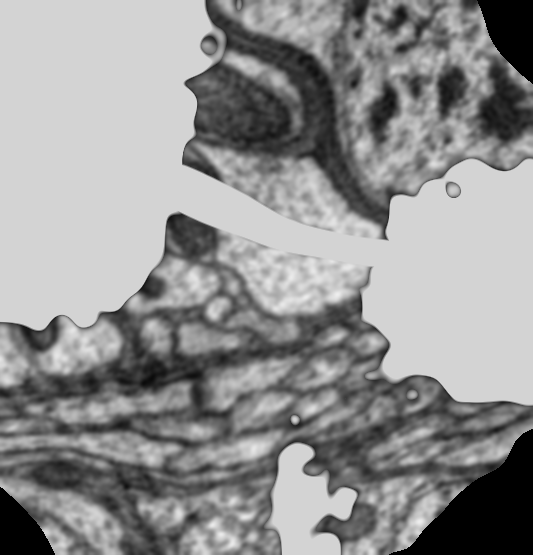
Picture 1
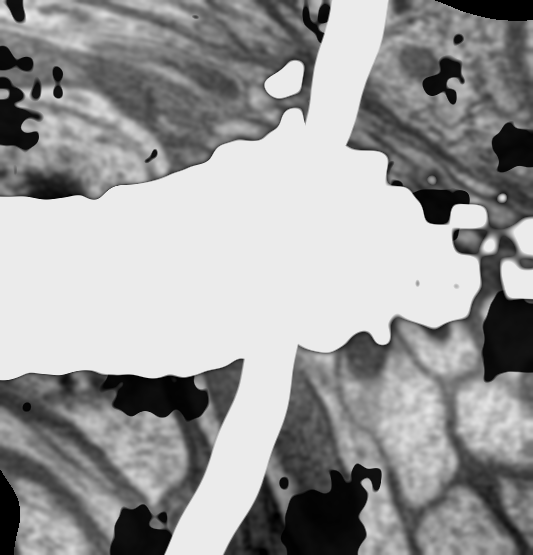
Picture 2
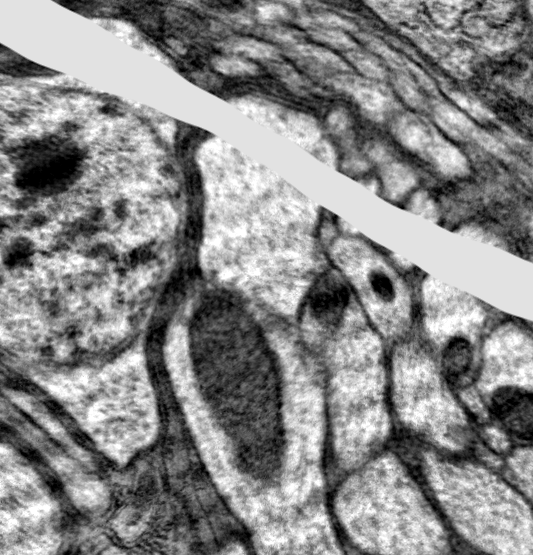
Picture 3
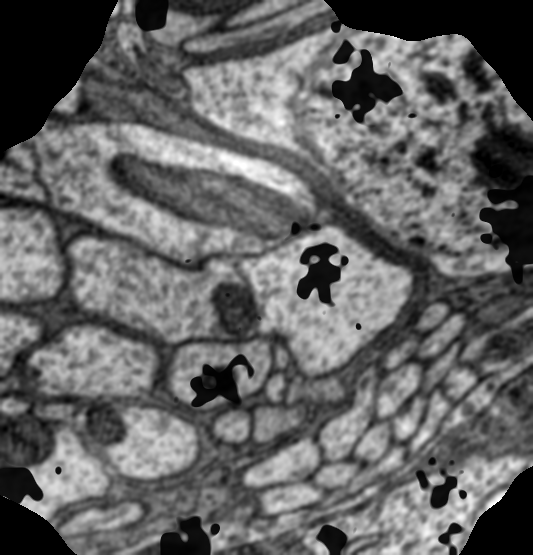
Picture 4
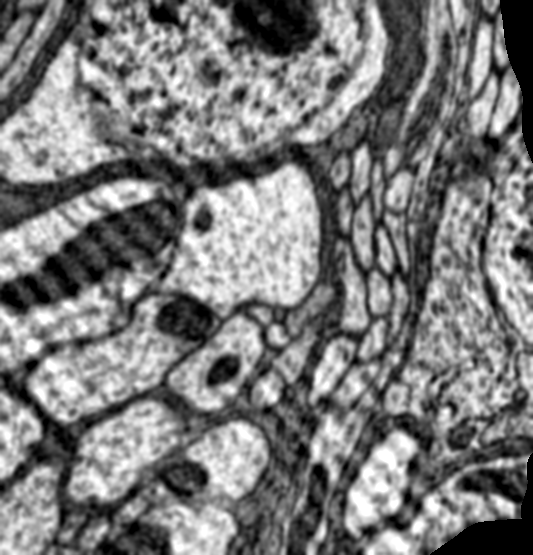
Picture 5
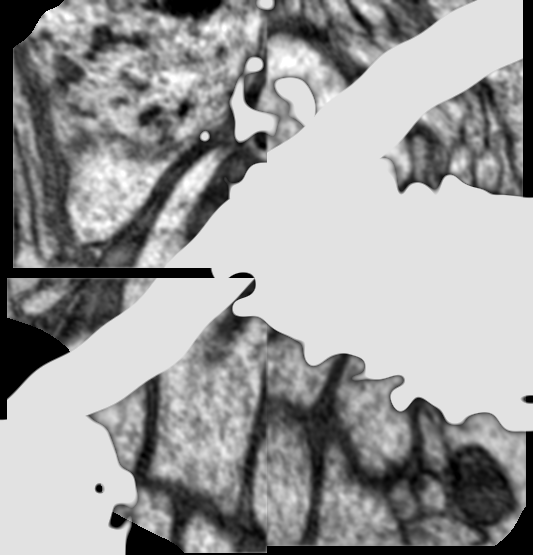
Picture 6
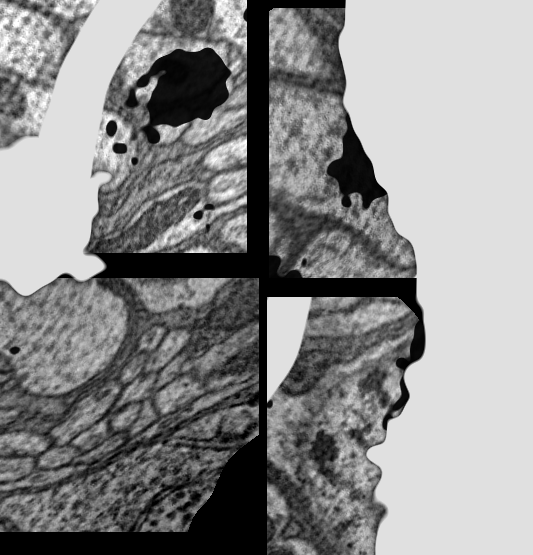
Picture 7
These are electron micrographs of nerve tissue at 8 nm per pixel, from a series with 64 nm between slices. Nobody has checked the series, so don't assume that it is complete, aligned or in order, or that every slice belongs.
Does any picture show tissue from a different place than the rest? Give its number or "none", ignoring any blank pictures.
none

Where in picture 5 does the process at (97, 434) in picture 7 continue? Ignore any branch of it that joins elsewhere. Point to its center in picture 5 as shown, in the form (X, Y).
(378, 286)

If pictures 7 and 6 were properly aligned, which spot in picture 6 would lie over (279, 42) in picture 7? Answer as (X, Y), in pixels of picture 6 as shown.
(116, 430)

